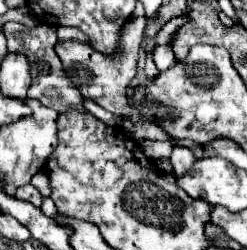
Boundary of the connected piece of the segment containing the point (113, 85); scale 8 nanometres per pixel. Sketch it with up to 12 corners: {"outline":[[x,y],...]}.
{"outline":[[130,18],[120,52],[56,42],[64,72],[84,98],[134,114],[126,88],[136,74],[144,18]]}

